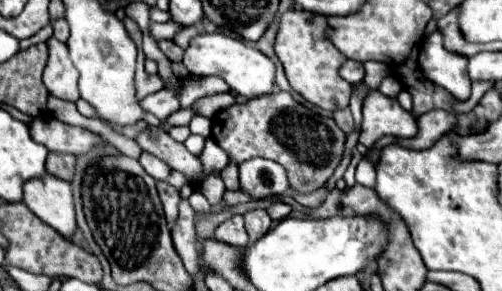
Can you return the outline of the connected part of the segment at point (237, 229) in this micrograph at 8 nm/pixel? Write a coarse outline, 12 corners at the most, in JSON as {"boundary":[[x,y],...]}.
{"boundary":[[243,216],[227,218],[215,228],[215,238],[233,246],[247,246]]}

